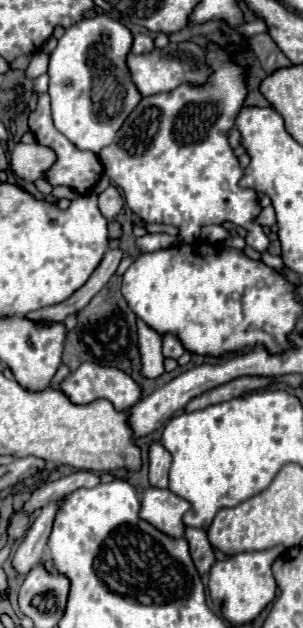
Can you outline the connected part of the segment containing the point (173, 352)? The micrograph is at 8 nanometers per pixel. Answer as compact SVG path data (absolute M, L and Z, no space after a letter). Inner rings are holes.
M163 334L163 356L177 360L183 352L185 352L185 348L175 334Z

